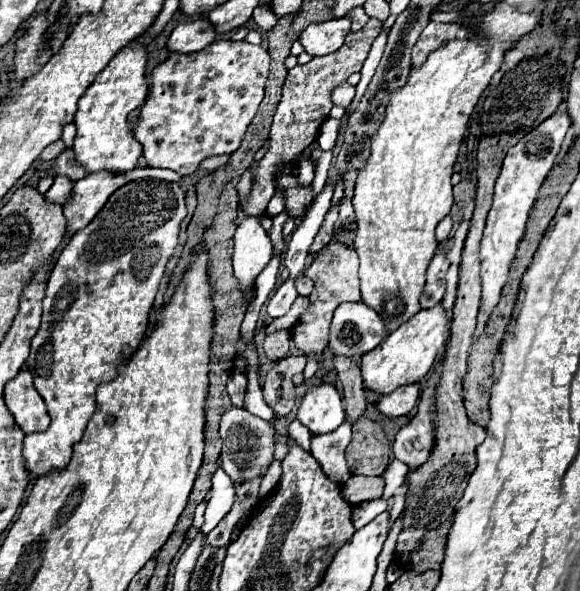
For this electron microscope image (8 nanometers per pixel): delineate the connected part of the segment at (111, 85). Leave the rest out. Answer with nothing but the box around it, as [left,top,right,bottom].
[73,41,149,173]

